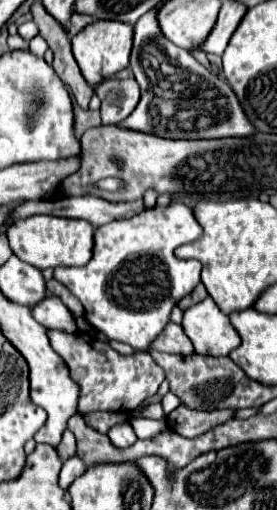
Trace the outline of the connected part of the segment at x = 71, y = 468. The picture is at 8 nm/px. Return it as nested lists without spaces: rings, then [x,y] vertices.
[[[77,454],[73,458],[69,458],[69,460],[65,460],[63,468],[61,468],[61,474],[59,474],[59,486],[63,490],[67,490],[71,486],[71,482],[75,482],[85,470],[87,470],[87,466]]]

